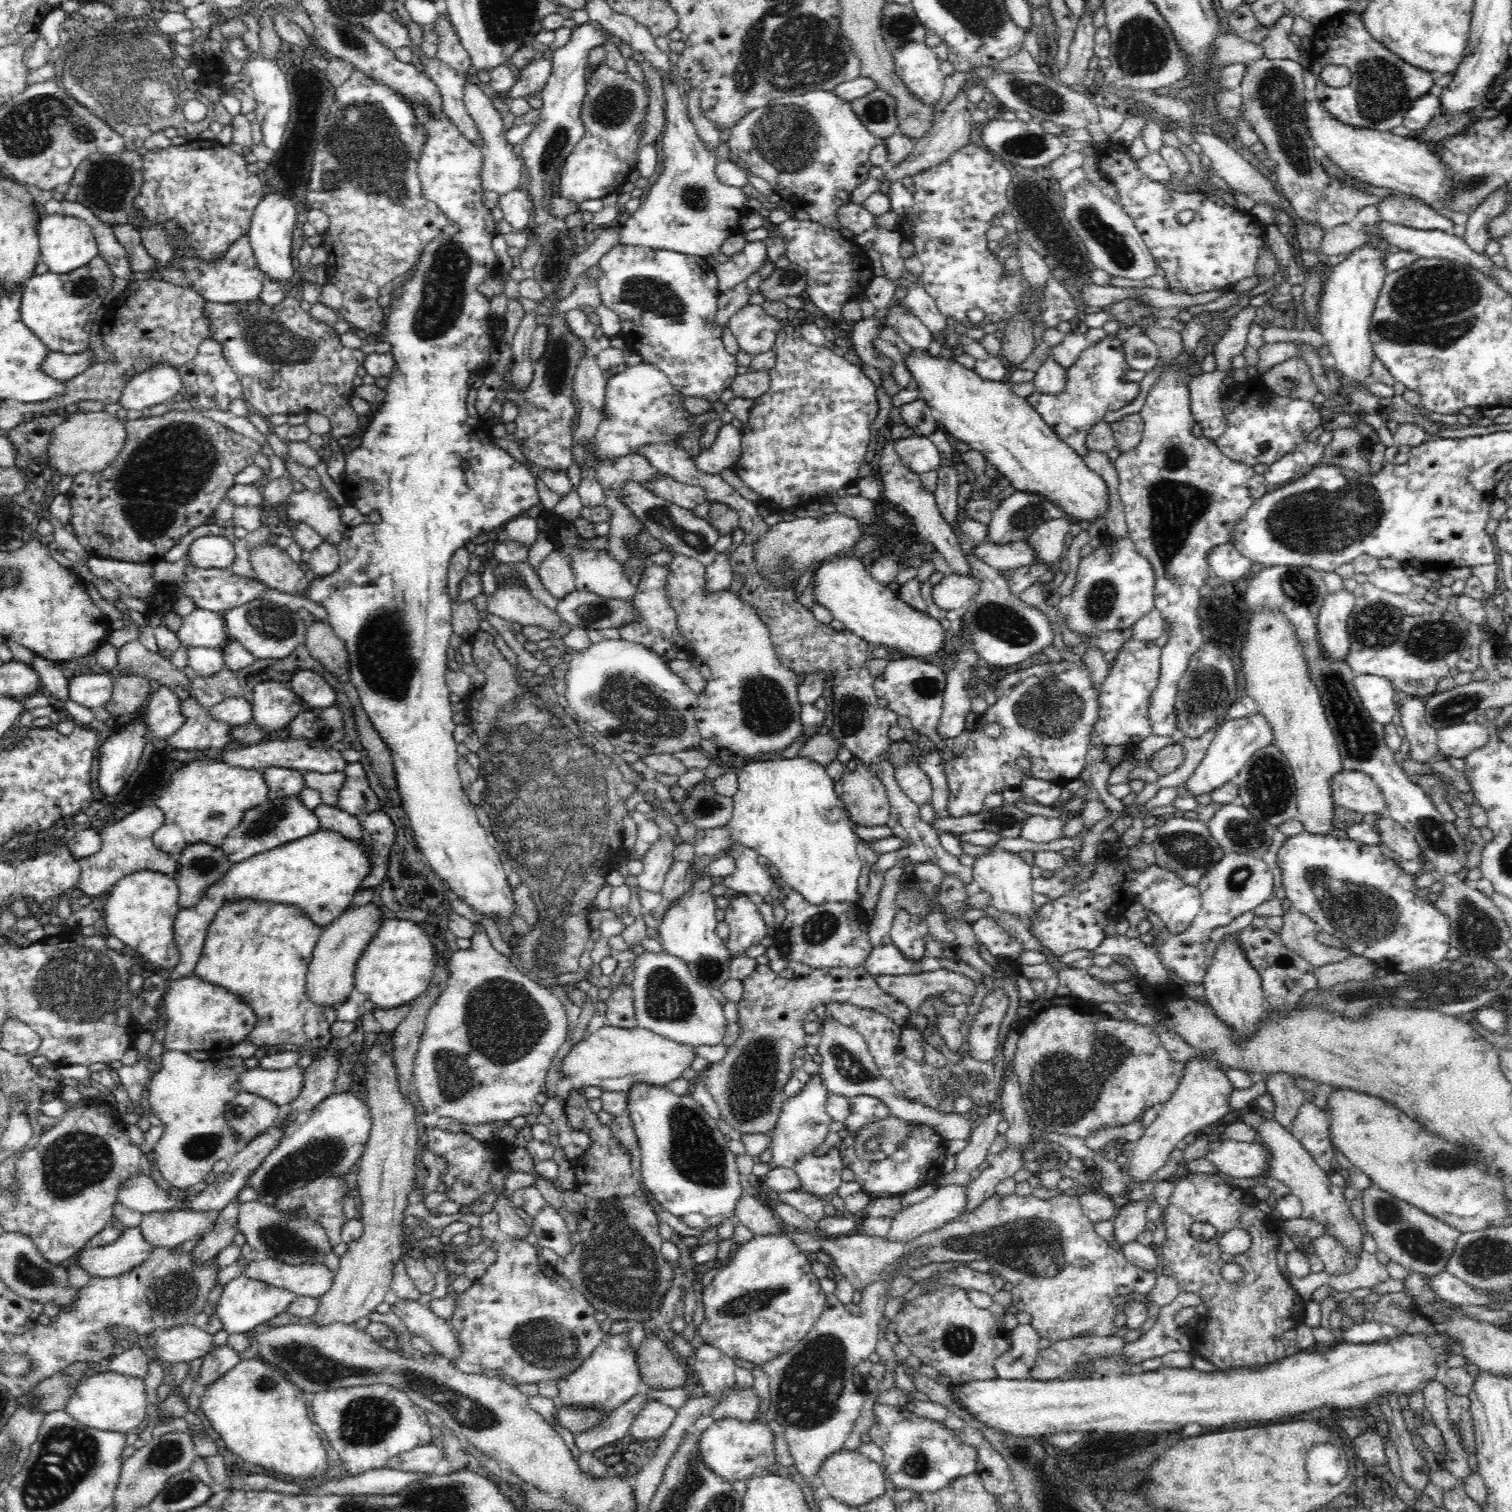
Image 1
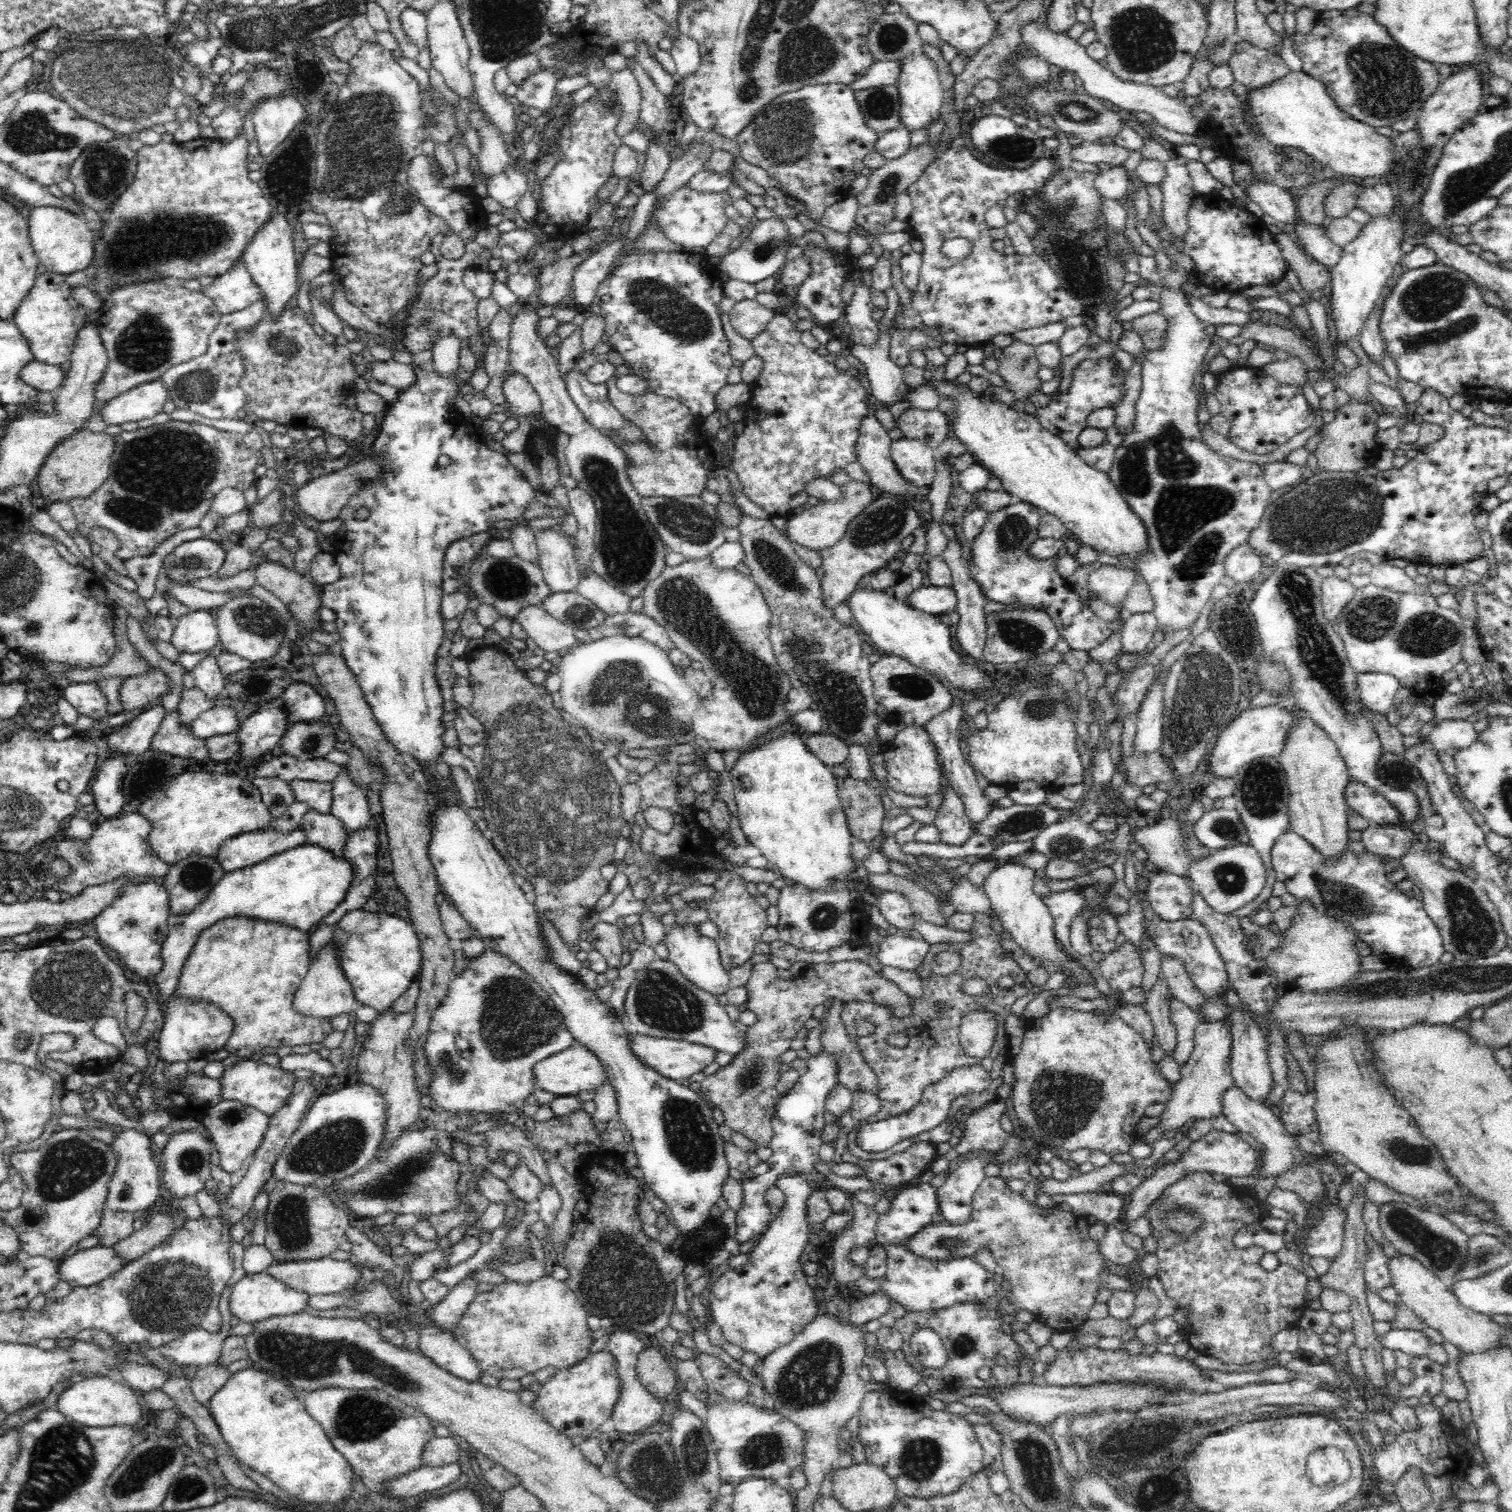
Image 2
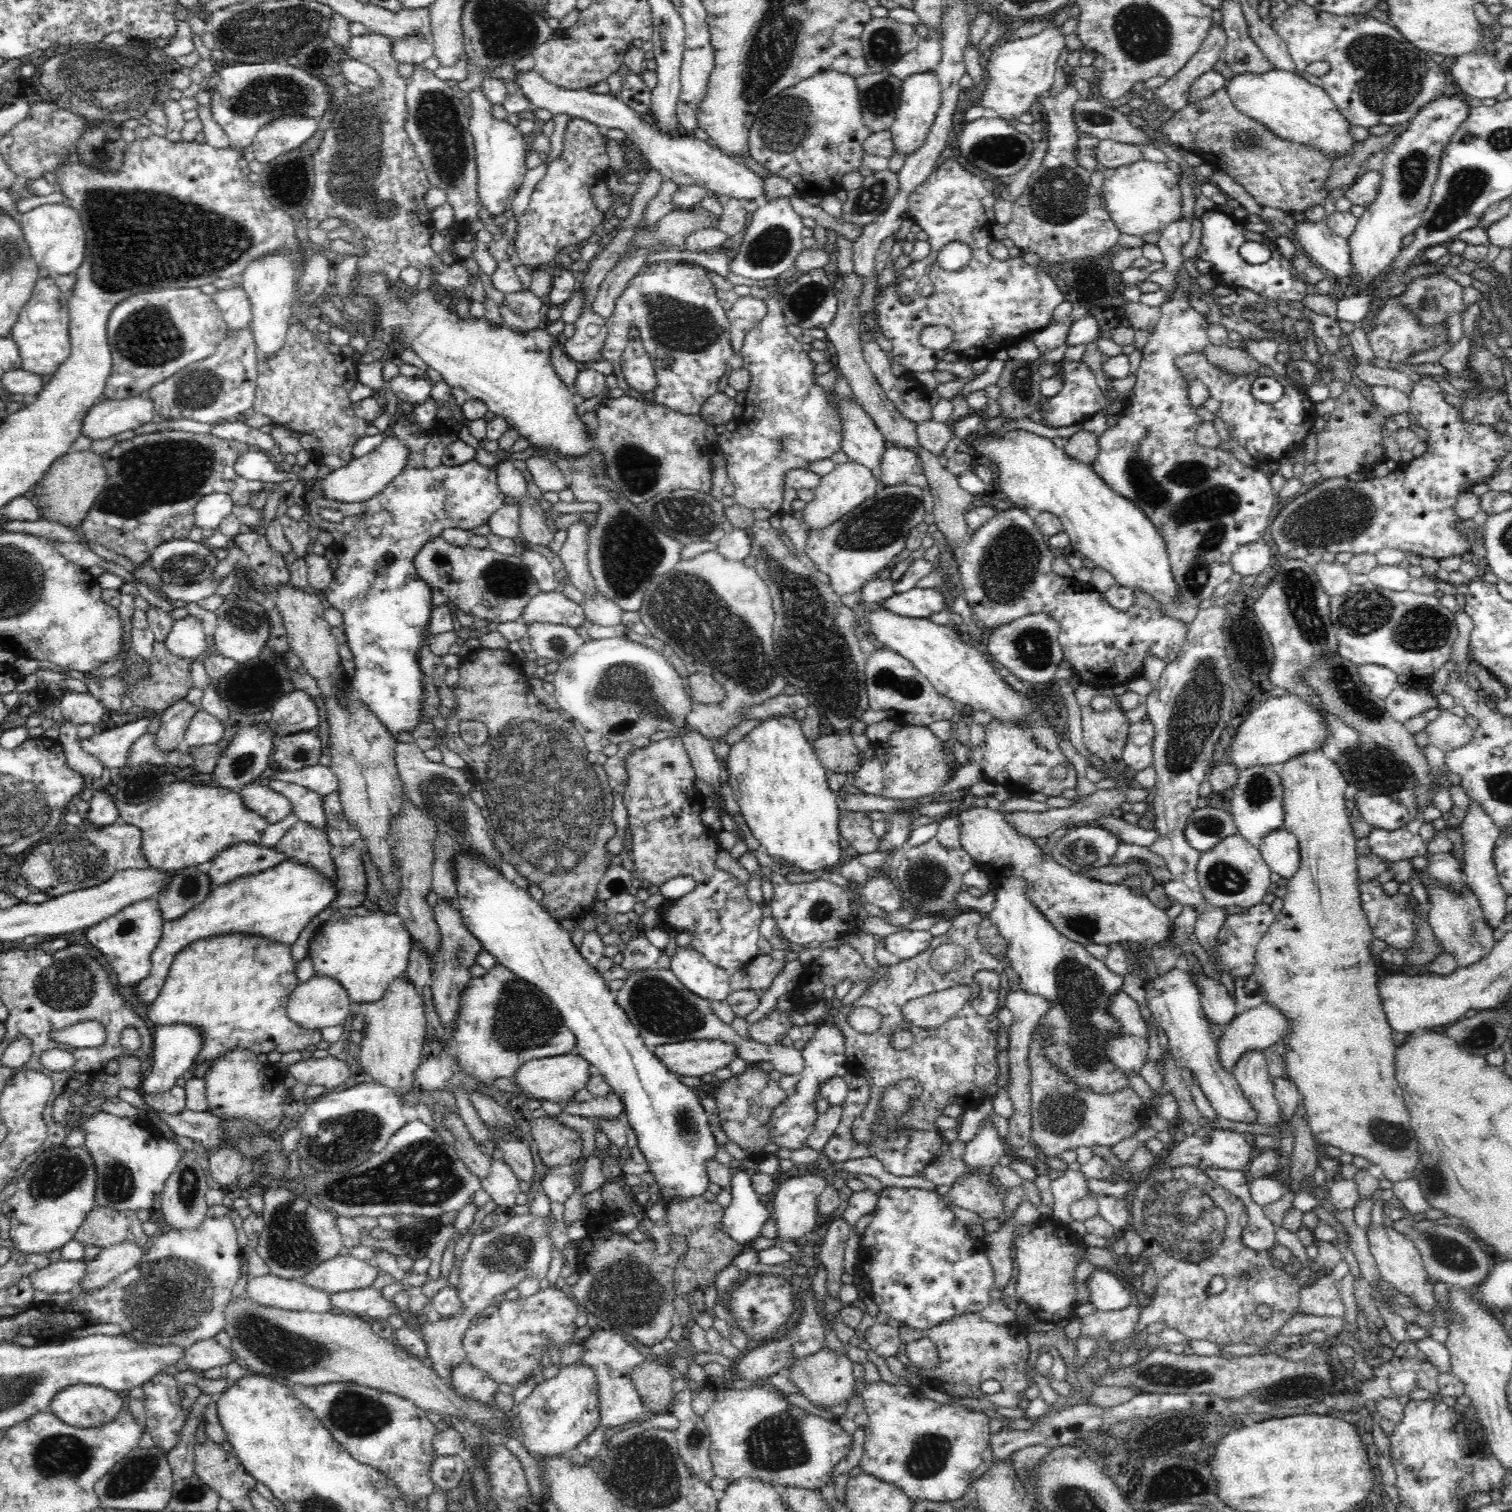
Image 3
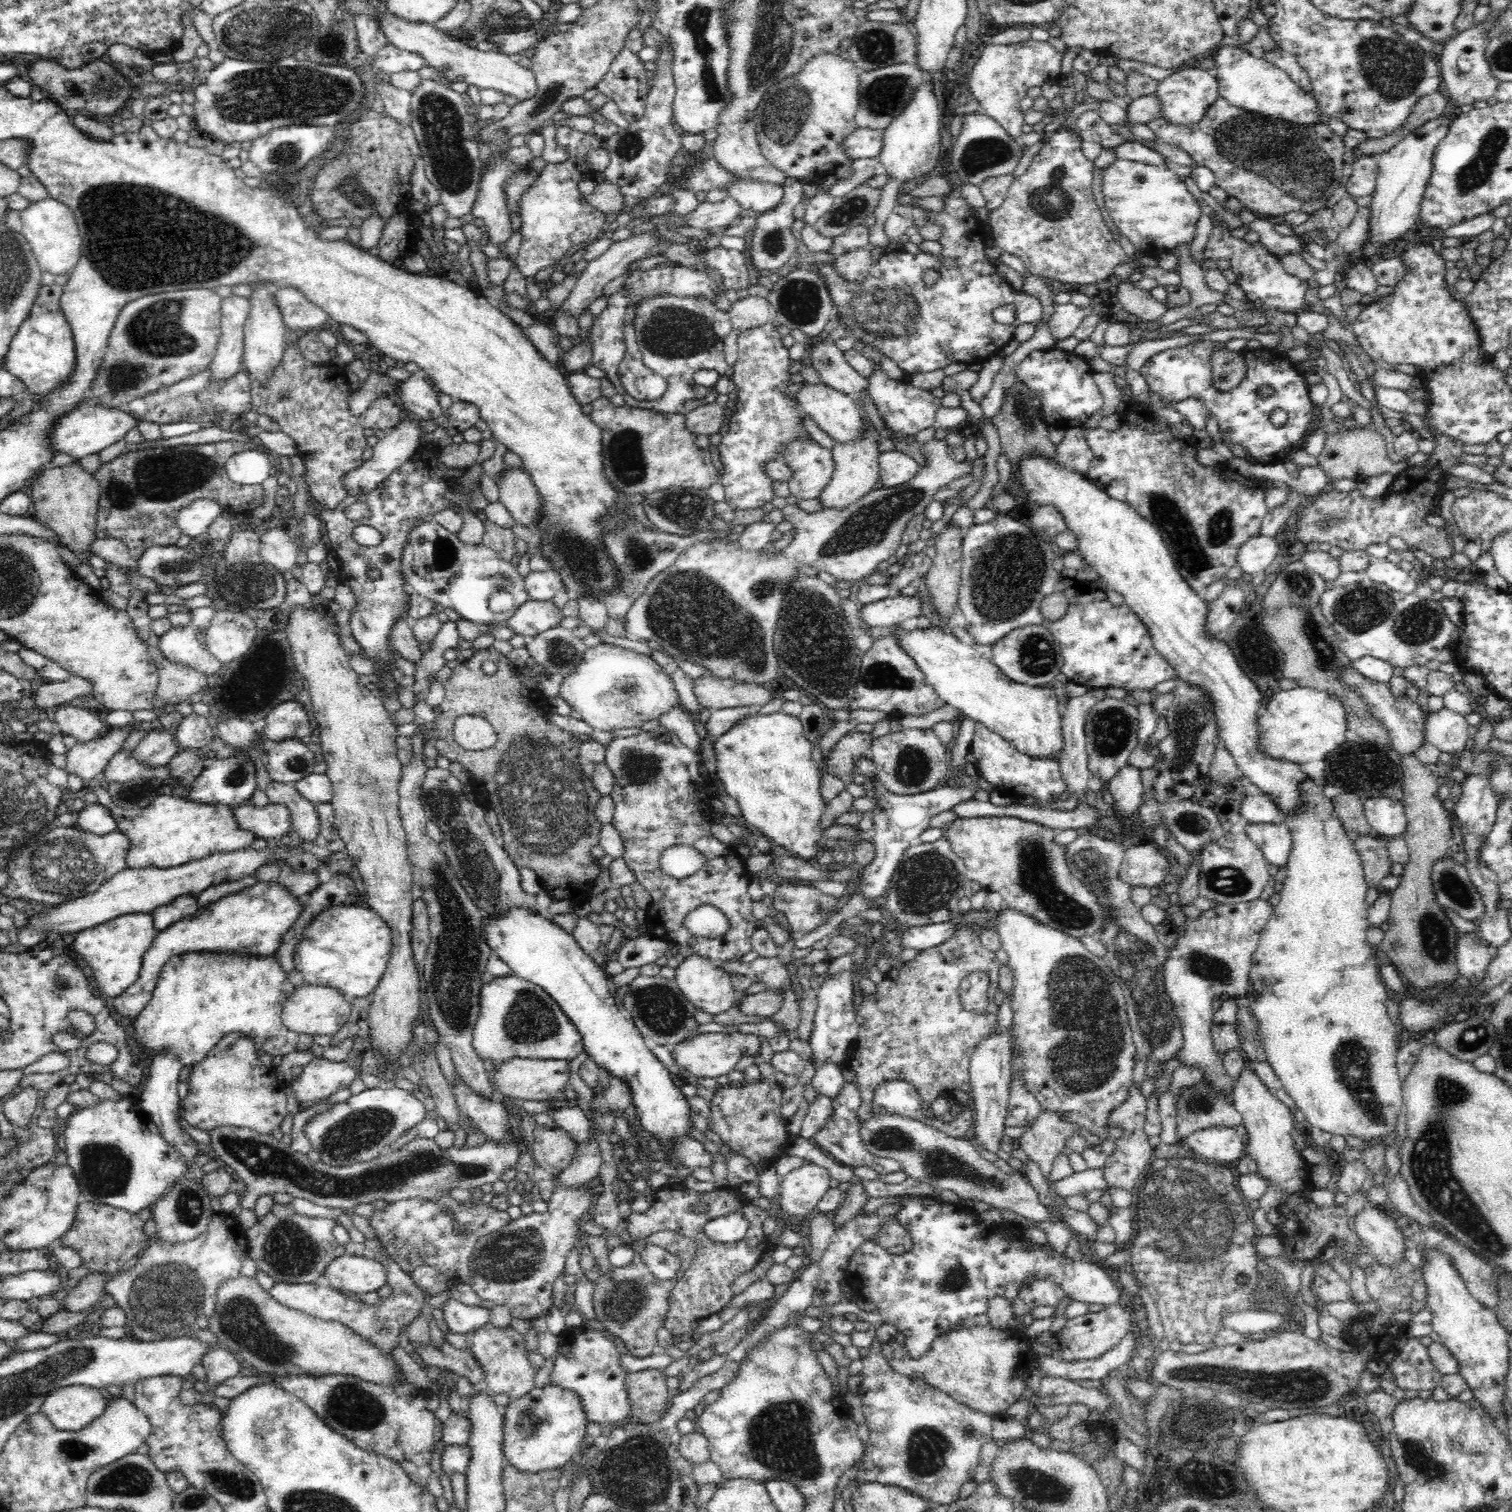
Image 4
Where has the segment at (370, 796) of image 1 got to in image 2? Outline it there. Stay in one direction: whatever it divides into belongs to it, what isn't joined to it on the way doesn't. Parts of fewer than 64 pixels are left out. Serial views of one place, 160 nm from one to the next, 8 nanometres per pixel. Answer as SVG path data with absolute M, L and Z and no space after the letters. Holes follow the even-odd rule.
M342 769L336 780L333 780L332 786L332 815L342 820L349 836L358 830L366 829L372 815L364 789L352 781L346 769Z

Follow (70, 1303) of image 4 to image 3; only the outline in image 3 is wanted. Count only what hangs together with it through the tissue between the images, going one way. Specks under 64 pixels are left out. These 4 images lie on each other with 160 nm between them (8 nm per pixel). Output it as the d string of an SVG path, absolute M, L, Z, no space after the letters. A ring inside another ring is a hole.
M130 1241L119 1242L118 1245L102 1250L94 1260L89 1262L88 1274L84 1274L77 1290L91 1293L102 1289L116 1276L136 1266L144 1251L145 1248L138 1247Z

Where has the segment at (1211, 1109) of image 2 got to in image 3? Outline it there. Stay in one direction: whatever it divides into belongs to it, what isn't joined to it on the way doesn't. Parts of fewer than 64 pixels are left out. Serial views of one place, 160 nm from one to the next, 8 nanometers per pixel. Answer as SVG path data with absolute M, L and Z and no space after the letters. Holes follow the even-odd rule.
M1259 1004L1256 1008L1248 1009L1241 1014L1238 1013L1227 1025L1224 1025L1215 1043L1218 1046L1220 1064L1224 1070L1232 1073L1238 1059L1249 1050L1262 1050L1276 1044L1276 1041L1283 1040L1288 1034L1288 1017L1280 1013L1274 1005Z

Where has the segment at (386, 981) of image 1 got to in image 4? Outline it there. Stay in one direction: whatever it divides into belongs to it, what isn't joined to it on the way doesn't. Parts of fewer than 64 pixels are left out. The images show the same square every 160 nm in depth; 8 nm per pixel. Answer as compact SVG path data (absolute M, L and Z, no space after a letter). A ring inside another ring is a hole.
M361 902L333 905L305 927L297 948L293 955L295 970L302 974L305 985L338 989L350 1001L373 994L378 987L392 954L392 929Z

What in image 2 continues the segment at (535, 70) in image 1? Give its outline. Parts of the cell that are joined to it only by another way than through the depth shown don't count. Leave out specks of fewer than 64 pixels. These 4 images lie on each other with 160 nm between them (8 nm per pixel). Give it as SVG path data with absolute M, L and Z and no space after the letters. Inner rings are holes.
M538 67L534 74L528 76L522 84L517 86L515 96L521 104L538 108L545 113L552 104L556 82L558 82L556 69Z

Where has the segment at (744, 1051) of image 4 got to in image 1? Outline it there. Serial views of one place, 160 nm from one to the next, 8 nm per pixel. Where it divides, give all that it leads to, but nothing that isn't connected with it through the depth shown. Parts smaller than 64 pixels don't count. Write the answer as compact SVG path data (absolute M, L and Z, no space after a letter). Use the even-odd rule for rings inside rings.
M604 1025L588 1035L588 1040L574 1045L564 1058L560 1070L572 1078L575 1088L599 1086L602 1091L624 1092L634 1082L664 1086L680 1078L682 1071L691 1065L697 1055L695 1047L668 1040L659 1034L642 1028L616 1028Z

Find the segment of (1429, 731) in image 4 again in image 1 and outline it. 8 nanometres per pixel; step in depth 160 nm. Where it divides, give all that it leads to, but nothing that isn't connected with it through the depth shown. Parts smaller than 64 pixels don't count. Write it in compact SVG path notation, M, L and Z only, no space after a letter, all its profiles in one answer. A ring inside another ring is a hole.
M1480 720L1472 723L1456 723L1454 726L1437 730L1437 743L1440 752L1447 758L1465 758L1472 750L1484 746L1490 738L1488 724Z

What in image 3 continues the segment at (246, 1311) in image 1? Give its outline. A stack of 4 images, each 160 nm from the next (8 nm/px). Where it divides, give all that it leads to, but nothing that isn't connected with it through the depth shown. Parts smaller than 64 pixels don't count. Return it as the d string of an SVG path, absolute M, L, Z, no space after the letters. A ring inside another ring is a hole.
M269 1272L264 1276L248 1276L245 1294L256 1305L286 1311L328 1314L332 1307L336 1308L334 1303L330 1305L328 1292L296 1279L274 1276Z

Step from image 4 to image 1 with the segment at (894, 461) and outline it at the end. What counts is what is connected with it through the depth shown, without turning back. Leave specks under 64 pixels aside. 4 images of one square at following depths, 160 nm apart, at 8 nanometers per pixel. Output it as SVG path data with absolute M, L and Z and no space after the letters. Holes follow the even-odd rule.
M918 435L895 441L895 451L902 464L919 475L930 470L937 470L942 462L938 445Z

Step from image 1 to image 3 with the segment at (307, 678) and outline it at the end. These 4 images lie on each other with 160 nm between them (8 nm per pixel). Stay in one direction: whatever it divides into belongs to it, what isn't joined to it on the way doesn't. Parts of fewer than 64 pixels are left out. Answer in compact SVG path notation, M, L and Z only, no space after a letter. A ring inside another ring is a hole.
M301 690L282 696L267 714L268 728L283 737L302 731L315 731L320 724L318 707L312 697Z

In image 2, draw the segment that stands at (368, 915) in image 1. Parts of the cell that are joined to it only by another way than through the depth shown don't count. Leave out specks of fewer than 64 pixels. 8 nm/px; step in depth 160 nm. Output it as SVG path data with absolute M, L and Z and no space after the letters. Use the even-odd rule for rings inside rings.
M327 944L311 960L308 973L300 987L294 993L292 1005L296 1012L305 1017L320 1017L331 1019L338 1014L349 1013L357 1003L350 982L345 978L336 956L336 945Z

